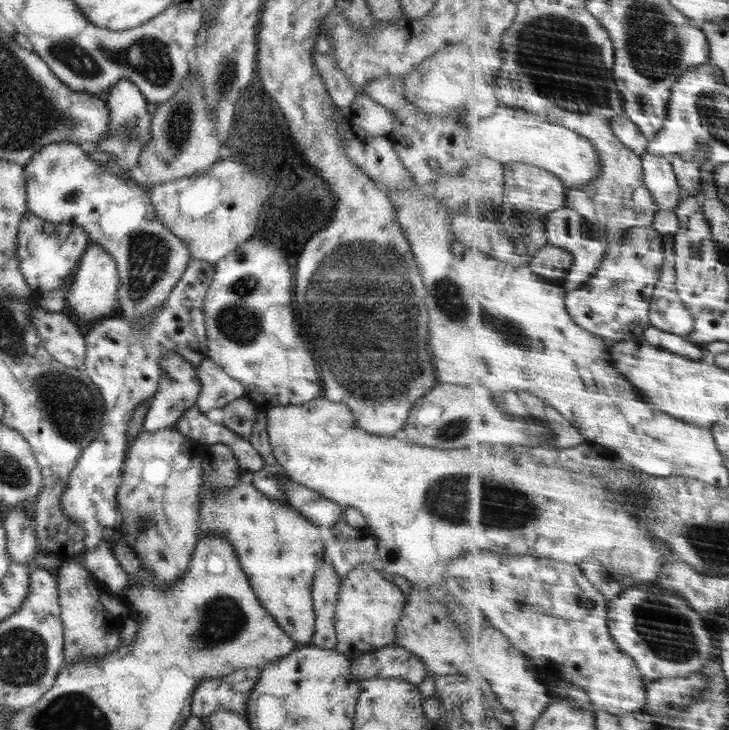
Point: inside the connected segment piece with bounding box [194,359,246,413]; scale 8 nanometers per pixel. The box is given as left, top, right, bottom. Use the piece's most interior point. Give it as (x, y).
(217, 389)

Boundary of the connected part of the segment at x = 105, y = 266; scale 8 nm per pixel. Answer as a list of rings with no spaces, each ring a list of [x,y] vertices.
[[[90,242],[72,274],[71,284],[66,289],[67,311],[76,322],[83,325],[98,319],[114,317],[118,313],[118,289],[120,278],[114,257],[102,249],[102,245]]]

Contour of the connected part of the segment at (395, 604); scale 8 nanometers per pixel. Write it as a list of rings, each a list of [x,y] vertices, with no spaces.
[[[360,563],[340,585],[335,608],[336,646],[334,650],[353,661],[362,654],[396,645],[396,628],[408,598],[400,588],[382,577],[375,563]]]

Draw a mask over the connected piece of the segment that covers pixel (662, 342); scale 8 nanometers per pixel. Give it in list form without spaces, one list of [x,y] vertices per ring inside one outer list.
[[[654,325],[648,328],[645,332],[644,340],[660,349],[674,352],[675,354],[692,358],[693,360],[704,360],[710,358],[710,356],[704,354],[706,349],[696,347],[687,337],[665,331]]]

